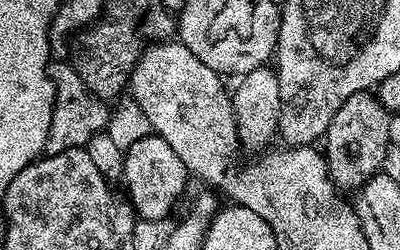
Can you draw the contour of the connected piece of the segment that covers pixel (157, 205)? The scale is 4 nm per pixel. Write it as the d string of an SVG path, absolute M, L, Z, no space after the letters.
M150 134L133 146L124 151L124 175L123 183L127 193L127 199L133 205L133 211L138 217L141 216L145 220L165 220L173 212L173 207L181 200L181 195L185 192L185 183L191 180L191 174L183 166L183 162L179 159L179 154L175 154L175 150L171 150L171 146L167 146L167 142L163 142L163 138L156 134Z

